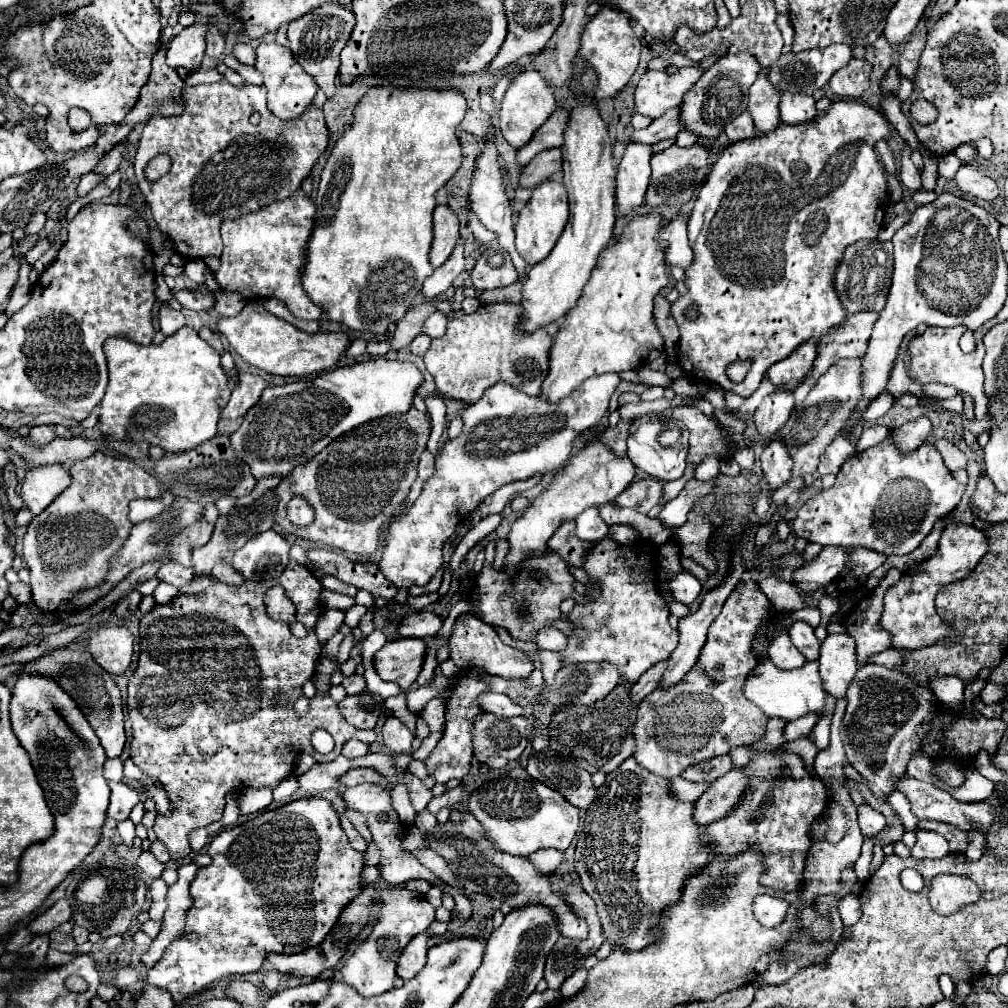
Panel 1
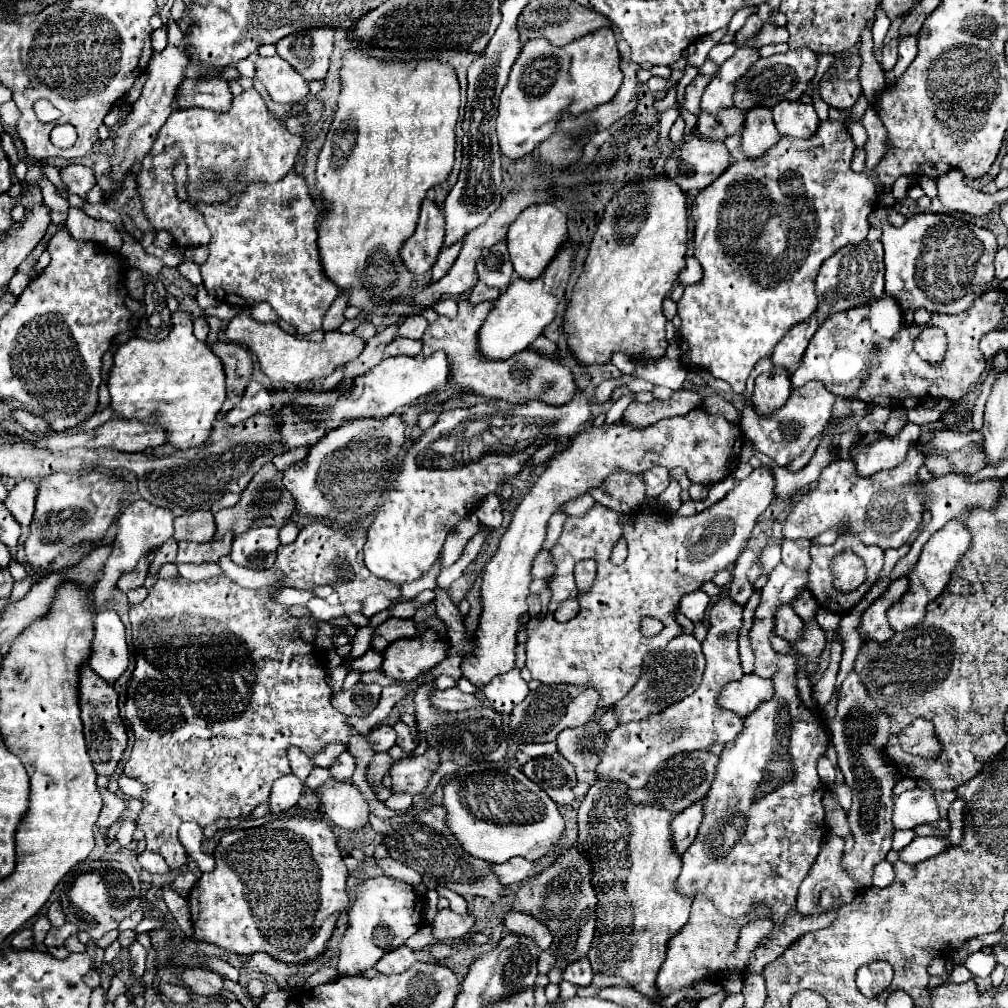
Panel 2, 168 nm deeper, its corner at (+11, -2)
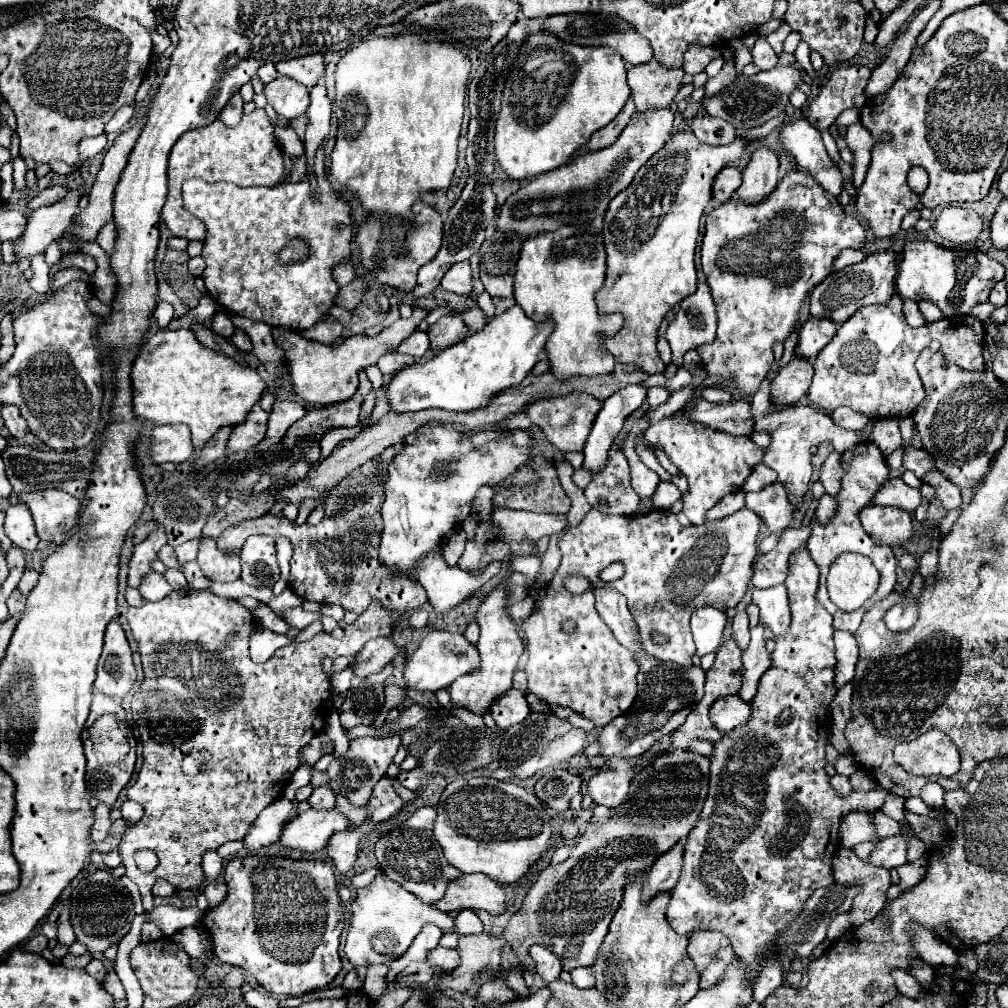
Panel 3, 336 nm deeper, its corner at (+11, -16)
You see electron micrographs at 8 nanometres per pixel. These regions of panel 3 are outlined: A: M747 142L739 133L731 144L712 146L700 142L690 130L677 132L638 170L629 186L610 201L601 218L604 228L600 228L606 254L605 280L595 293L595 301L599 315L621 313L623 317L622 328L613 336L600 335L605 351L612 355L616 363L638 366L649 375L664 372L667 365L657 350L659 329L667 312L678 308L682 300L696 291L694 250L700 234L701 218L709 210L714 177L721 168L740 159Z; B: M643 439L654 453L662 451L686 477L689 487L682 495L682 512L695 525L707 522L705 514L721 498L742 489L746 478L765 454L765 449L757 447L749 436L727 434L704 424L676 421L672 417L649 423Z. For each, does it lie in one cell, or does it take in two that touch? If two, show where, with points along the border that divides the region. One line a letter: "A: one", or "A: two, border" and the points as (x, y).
A: one
B: one

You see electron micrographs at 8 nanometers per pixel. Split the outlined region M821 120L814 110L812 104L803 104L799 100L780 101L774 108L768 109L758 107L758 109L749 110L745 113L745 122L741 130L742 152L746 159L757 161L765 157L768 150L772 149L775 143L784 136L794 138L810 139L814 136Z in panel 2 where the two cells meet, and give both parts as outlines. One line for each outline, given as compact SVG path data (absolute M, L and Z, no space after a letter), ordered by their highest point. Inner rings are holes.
M799 100L780 101L771 108L774 125L782 137L810 139L814 136L821 120L812 104L803 104Z
M763 107L745 113L741 134L742 152L750 161L765 157L768 150L772 149L779 139L782 139L774 125L771 109Z

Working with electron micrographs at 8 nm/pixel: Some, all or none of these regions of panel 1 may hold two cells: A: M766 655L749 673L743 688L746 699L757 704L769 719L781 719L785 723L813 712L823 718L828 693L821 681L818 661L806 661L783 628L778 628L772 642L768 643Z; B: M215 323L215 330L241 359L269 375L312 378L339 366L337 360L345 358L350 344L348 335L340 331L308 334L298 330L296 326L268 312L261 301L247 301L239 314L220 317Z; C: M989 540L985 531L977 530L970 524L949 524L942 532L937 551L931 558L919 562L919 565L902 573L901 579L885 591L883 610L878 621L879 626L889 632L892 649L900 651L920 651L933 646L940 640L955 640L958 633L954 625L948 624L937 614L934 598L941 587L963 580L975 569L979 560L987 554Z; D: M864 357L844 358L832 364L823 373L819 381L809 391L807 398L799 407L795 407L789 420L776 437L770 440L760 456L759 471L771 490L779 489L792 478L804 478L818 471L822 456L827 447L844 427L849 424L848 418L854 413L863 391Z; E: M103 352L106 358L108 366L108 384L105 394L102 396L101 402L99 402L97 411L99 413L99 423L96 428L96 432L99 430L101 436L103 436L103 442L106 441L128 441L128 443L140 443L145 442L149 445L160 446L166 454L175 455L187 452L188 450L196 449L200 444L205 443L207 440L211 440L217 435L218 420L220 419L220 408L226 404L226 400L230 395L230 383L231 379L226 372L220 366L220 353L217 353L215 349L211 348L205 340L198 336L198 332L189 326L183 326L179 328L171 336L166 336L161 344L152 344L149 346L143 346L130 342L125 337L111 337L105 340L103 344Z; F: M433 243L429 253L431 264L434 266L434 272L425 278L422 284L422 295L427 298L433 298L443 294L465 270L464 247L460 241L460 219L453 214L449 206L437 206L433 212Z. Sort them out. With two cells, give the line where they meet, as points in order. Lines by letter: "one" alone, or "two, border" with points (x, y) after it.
A: two, border (766, 656), (778, 667), (783, 668), (799, 666), (805, 660)
B: one
C: one
D: two, border (776, 436), (778, 435), (784, 441), (788, 454), (792, 459), (790, 478)
E: one
F: two, border (459, 242), (446, 259), (434, 268)

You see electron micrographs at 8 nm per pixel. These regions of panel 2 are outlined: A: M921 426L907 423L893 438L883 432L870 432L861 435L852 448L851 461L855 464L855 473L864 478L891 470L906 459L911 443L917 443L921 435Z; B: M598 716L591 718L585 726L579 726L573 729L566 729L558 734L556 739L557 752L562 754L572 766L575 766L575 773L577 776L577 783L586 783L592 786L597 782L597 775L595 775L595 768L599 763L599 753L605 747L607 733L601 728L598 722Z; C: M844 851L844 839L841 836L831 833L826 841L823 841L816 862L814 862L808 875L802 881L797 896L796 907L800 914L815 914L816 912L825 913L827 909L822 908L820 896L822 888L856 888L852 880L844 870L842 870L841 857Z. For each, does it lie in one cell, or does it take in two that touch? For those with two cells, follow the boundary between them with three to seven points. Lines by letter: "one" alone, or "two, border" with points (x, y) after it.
A: one
B: one
C: one

